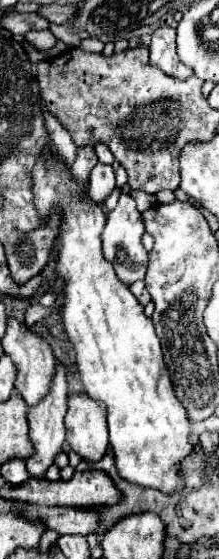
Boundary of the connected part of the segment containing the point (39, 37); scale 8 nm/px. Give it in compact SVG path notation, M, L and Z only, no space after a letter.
M42 30L42 32L28 32L26 34L26 40L40 48L40 50L50 50L56 46L56 36L50 32L50 30Z

